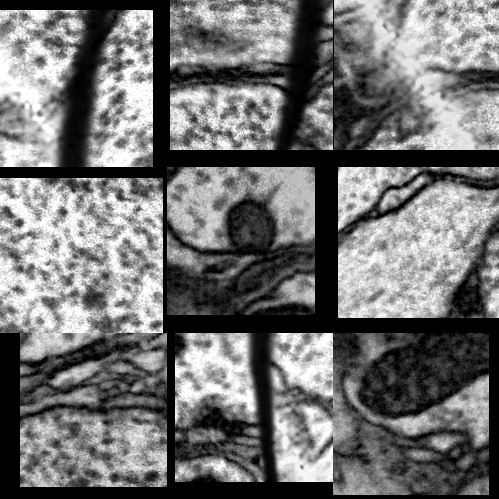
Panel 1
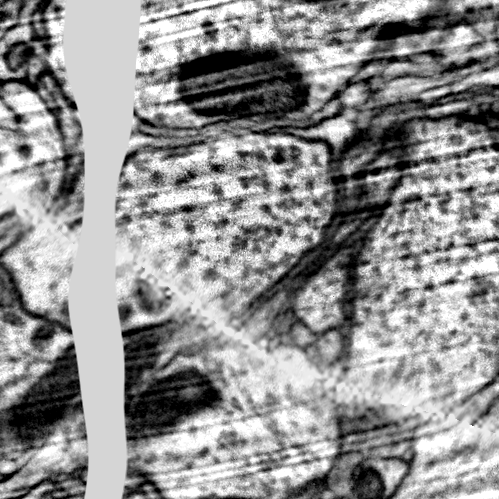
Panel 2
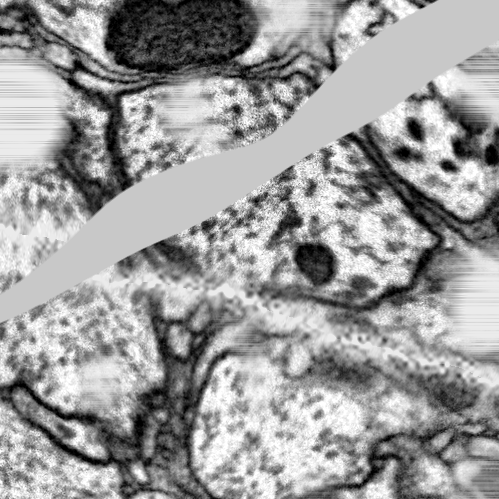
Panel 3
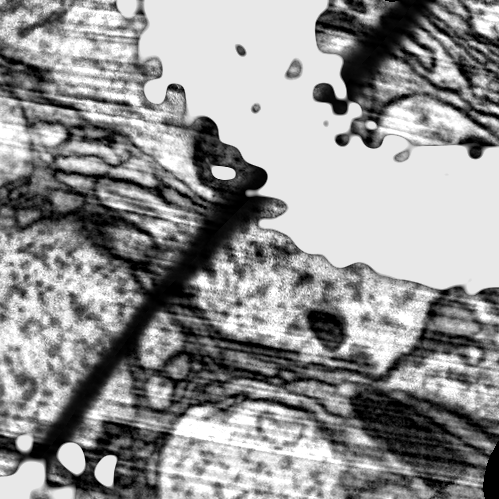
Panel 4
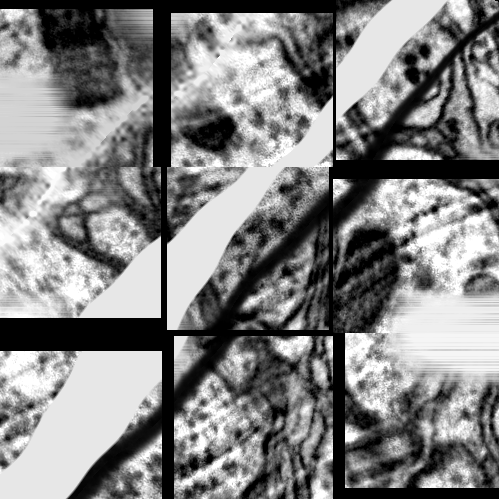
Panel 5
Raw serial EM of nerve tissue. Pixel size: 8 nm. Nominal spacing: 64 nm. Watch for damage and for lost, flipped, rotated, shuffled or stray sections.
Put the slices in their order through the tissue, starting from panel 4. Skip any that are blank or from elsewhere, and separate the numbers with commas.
4, 3, 2, 5, 1

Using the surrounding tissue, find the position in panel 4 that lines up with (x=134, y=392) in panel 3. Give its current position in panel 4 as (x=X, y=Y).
(x=105, y=423)

